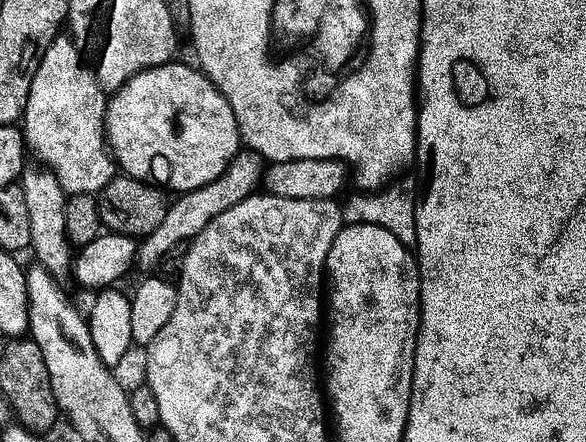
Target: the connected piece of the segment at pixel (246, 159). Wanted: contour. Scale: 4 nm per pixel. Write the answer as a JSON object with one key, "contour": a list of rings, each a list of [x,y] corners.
{"contour":[[[244,148],[236,155],[235,160],[230,164],[230,168],[226,168],[226,172],[222,176],[218,176],[218,180],[214,180],[214,184],[206,184],[206,188],[198,188],[191,190],[188,194],[179,195],[169,205],[168,215],[162,221],[162,224],[152,235],[144,238],[139,245],[139,269],[148,270],[144,272],[155,271],[152,269],[155,266],[157,269],[168,257],[169,252],[179,250],[185,244],[191,243],[192,239],[198,237],[203,230],[210,228],[210,224],[214,220],[218,220],[218,216],[222,216],[222,212],[230,212],[230,208],[234,208],[253,197],[261,189],[265,169],[264,159],[253,150]]]}

